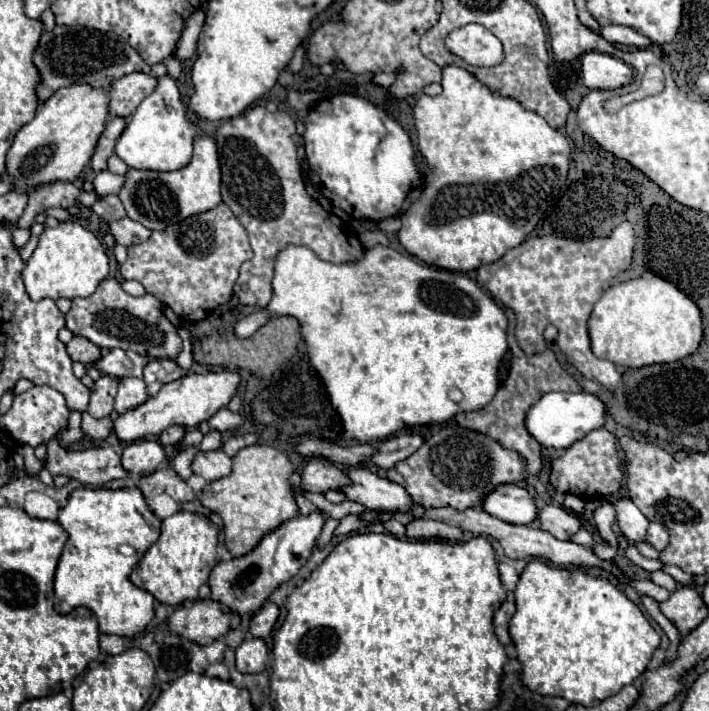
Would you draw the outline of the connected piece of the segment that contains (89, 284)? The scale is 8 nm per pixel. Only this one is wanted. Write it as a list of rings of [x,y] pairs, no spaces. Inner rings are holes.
[[[66,220],[56,228],[44,228],[38,236],[38,246],[26,268],[22,270],[22,280],[26,284],[28,296],[38,302],[42,298],[86,298],[94,294],[96,286],[108,276],[108,256],[104,252],[102,242],[90,230],[86,230],[80,222]]]

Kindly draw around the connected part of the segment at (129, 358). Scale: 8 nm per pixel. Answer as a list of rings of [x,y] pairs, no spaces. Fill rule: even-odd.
[[[110,350],[106,354],[102,354],[96,362],[86,364],[86,370],[96,366],[102,374],[108,374],[112,378],[126,378],[126,376],[142,376],[142,368],[150,362],[148,356],[140,356],[132,350]]]

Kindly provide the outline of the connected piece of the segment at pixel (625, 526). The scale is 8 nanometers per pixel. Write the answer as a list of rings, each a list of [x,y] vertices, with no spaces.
[[[618,498],[614,502],[618,510],[618,526],[628,542],[644,542],[646,530],[648,530],[648,518],[638,510],[638,506],[632,500]]]

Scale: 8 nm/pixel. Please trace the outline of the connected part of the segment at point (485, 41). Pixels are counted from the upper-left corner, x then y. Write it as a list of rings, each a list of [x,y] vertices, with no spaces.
[[[480,24],[464,26],[452,34],[450,48],[472,66],[496,66],[504,60],[500,40]]]

